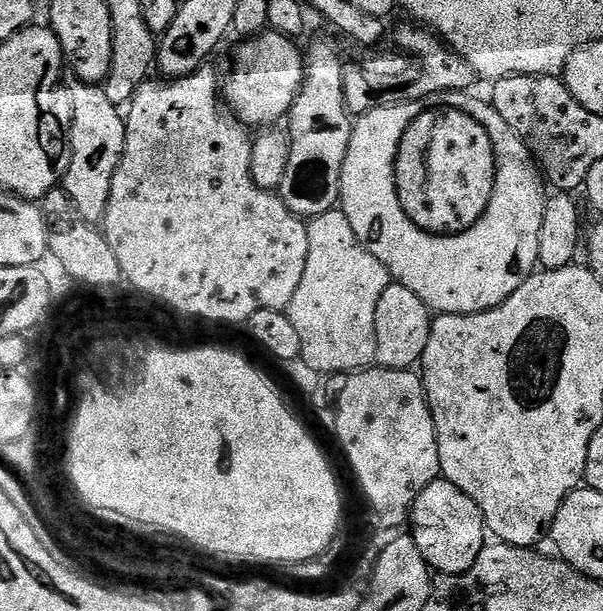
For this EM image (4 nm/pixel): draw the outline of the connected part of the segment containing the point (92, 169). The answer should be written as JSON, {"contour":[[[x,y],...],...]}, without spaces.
{"contour":[[[76,84],[71,87],[72,96],[72,155],[64,174],[62,188],[74,200],[78,212],[86,221],[96,224],[106,212],[110,200],[110,184],[114,172],[122,160],[124,151],[125,115],[121,107],[110,104],[106,92],[96,84]]]}

